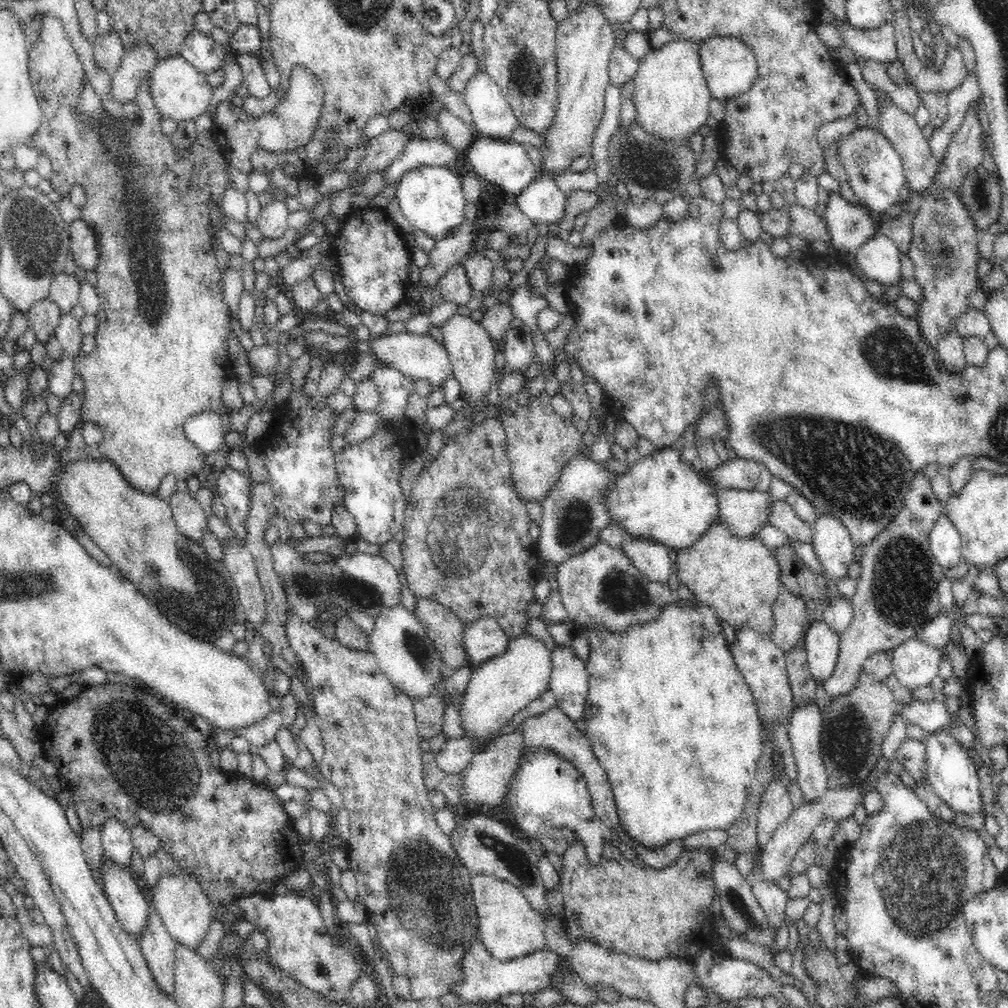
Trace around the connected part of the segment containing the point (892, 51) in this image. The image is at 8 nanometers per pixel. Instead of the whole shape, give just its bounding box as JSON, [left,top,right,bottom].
[832,17,897,64]

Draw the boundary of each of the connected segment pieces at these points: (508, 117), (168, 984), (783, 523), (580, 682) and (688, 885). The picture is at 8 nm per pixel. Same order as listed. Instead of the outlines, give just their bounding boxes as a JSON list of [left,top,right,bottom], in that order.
[[463,71,519,140],[139,905,177,1000],[769,500,814,548],[549,644,589,720],[562,840,716,960]]

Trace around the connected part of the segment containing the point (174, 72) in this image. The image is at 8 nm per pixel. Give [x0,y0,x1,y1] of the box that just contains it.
[151,55,213,122]

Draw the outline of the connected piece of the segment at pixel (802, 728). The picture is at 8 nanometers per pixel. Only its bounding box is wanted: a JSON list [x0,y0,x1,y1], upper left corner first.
[790,703,827,805]

